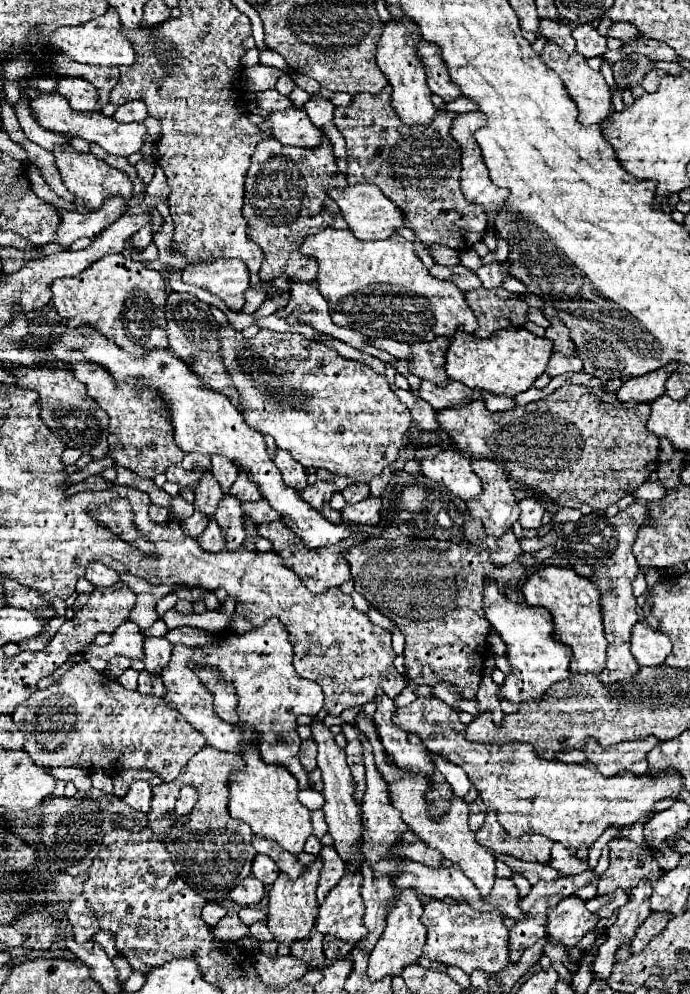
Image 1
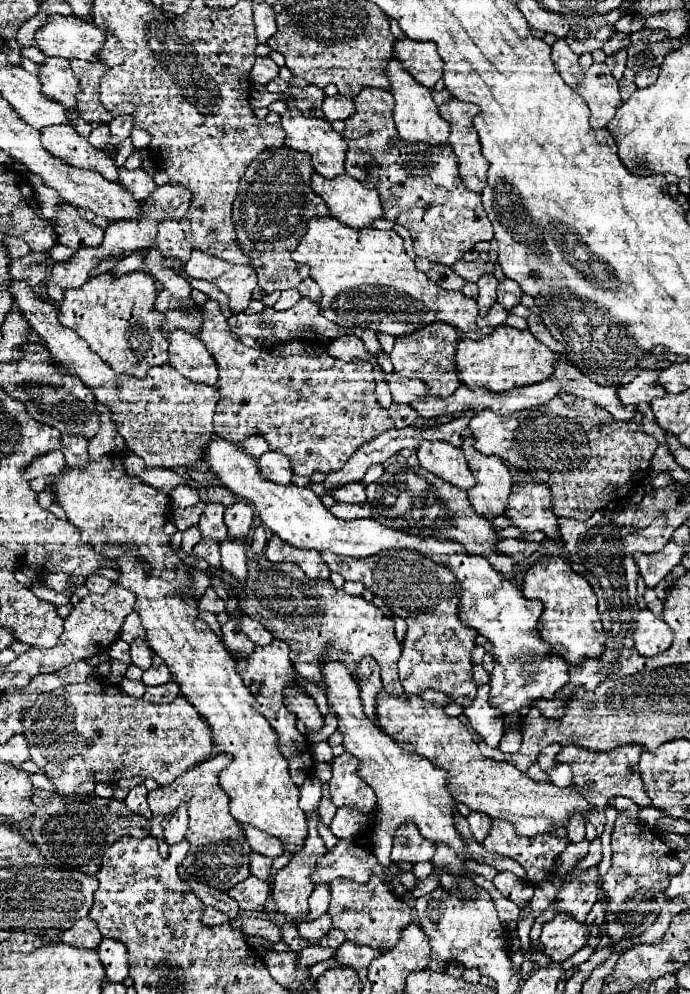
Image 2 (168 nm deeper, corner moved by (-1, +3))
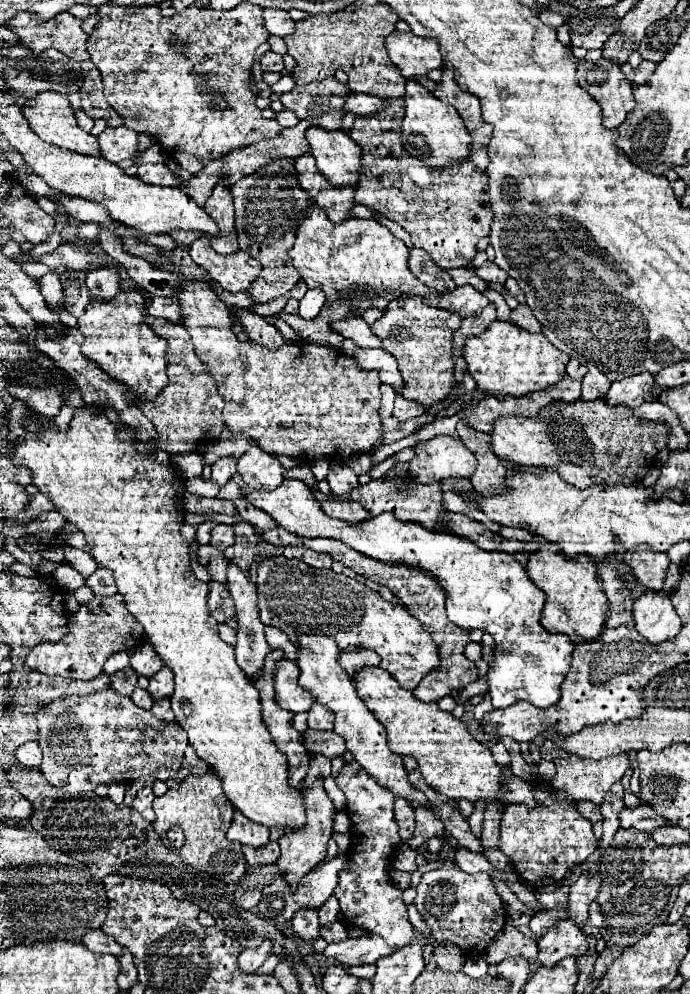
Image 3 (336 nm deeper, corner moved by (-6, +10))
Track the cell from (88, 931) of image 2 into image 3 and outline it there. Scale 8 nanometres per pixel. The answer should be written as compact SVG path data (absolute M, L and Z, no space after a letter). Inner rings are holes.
M88 930L88 934L84 934L82 942L88 946L88 950L92 952L110 952L110 954L120 954L122 946L118 946L112 936L104 934L102 930Z

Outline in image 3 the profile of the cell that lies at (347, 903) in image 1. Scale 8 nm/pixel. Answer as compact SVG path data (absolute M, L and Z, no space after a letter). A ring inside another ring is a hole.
M356 762L342 766L340 774L336 776L336 784L346 796L346 812L354 822L350 830L352 864L340 872L340 880L334 890L334 896L340 902L342 920L350 926L358 926L370 934L382 936L392 948L402 948L412 942L414 928L408 920L402 890L396 888L388 876L388 860L394 854L394 846L400 844L396 820L392 820L394 796L384 790L374 778L370 778Z

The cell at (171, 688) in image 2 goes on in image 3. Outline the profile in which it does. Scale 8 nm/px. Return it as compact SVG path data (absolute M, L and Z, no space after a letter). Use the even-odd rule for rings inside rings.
M170 698L168 700L156 700L154 706L152 706L152 712L160 720L166 720L166 722L172 722L174 720L174 712L172 712L172 706L170 706Z

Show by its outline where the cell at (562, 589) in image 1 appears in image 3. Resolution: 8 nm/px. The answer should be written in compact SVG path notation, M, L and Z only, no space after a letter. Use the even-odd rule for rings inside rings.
M540 550L530 554L526 572L530 580L546 594L546 604L542 610L540 624L548 632L566 634L574 644L594 640L602 634L610 604L606 600L604 590L600 588L596 580L596 568L590 556L580 554L576 558L566 558L560 552Z

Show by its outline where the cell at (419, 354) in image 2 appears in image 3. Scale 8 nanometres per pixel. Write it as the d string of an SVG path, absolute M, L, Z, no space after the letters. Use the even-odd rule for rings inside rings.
M410 296L406 300L394 300L392 304L388 304L384 316L370 326L372 332L382 338L382 348L398 360L398 368L404 378L404 398L418 400L430 408L448 396L450 388L456 382L452 338L460 324L462 316L458 312L428 306L422 298Z

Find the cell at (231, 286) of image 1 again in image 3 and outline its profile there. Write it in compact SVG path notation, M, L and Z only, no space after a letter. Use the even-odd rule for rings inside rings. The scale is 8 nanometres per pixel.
M198 238L190 246L192 260L206 268L214 282L218 282L228 292L244 292L260 274L260 262L246 252L238 250L236 254L218 254L208 238Z

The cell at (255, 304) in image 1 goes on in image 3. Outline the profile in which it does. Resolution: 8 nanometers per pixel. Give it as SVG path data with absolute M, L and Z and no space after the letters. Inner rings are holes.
M296 158L270 160L264 168L258 168L252 176L244 176L244 180L238 180L232 186L240 250L250 250L250 254L262 264L258 284L248 288L256 302L270 302L282 294L288 294L300 282L300 274L296 272L288 250L294 244L298 224L304 220L306 210L314 204L314 200L308 192L304 192L304 188L300 188L294 160Z

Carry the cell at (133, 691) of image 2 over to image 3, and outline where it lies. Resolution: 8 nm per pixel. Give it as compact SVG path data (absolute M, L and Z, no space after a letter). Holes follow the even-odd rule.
M136 686L136 690L132 692L130 698L136 700L136 704L138 704L140 708L146 708L146 710L150 710L152 704L154 704L152 696L148 696L148 690L144 690L144 688L140 688L140 686Z

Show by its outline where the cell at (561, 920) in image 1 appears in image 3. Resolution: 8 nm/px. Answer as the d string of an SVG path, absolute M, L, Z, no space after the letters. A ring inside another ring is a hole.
M560 920L556 926L548 928L538 942L538 960L542 966L558 964L566 956L582 956L588 950L588 940L584 932L572 920Z

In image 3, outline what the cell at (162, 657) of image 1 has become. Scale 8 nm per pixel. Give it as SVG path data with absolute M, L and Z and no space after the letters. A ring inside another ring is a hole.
M162 666L160 672L156 672L156 676L150 678L150 686L148 686L150 694L154 700L160 700L160 698L166 698L172 694L174 690L174 676L172 676L172 670L168 666Z

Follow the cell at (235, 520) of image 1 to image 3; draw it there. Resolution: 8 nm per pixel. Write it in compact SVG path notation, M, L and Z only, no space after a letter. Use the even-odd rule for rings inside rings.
M234 560L228 562L228 588L230 588L230 594L234 598L236 622L238 622L238 628L236 628L236 662L250 678L254 678L262 670L264 656L270 652L270 646L264 638L264 624L260 620L260 610L256 604L256 586L250 580L250 576L242 568L238 568L238 564Z

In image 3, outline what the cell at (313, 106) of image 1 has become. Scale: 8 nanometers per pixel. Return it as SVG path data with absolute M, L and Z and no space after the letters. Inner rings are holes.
M350 92L348 100L344 102L344 110L352 112L356 116L378 112L382 106L384 106L384 102L380 98L368 96L368 94L356 94L356 92Z

